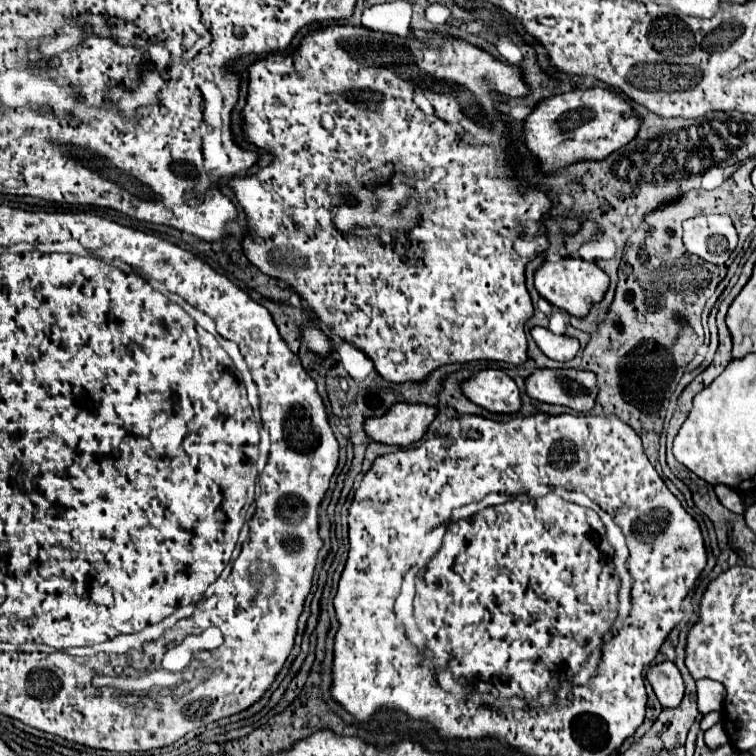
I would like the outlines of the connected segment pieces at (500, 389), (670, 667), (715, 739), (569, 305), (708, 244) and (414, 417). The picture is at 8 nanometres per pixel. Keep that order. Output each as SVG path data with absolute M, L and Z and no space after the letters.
M480 369L462 381L462 393L492 413L516 413L522 405L516 383L502 369Z
M672 661L658 663L646 673L648 683L652 685L662 707L676 707L684 697L684 681L678 667Z
M718 721L716 725L712 725L712 727L704 733L704 741L706 741L706 745L708 745L710 749L714 749L714 747L718 747L718 745L728 743L730 739L728 739L728 733L724 731L724 725Z
M562 257L560 261L544 261L534 273L534 285L538 293L558 309L564 309L576 317L584 317L590 311L592 303L598 303L604 297L608 283L610 283L608 275L596 263L584 261L580 257Z
M700 215L684 221L684 245L692 255L722 265L736 249L738 233L728 215Z
M394 403L382 417L368 417L364 433L386 445L410 445L418 441L434 419L436 409L422 403Z

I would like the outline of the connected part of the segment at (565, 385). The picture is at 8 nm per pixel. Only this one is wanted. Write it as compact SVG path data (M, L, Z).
M536 369L524 379L526 393L542 403L566 405L588 413L596 401L596 375L584 369Z

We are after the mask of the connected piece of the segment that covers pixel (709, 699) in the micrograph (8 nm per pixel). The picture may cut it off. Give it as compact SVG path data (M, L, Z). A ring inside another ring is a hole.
M698 681L698 711L702 715L710 711L722 711L726 699L726 687L716 681Z

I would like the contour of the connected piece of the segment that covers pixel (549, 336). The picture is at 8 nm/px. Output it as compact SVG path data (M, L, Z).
M532 327L530 333L536 345L542 349L542 353L556 361L570 361L580 349L580 343L576 337L556 335L546 327Z

